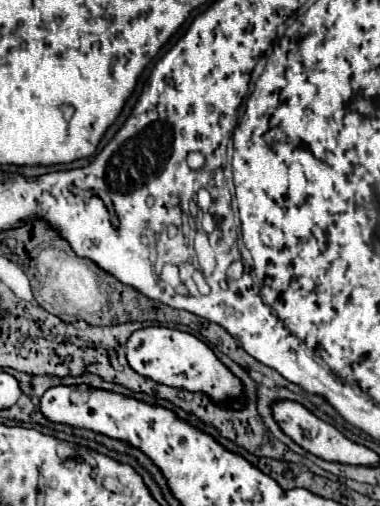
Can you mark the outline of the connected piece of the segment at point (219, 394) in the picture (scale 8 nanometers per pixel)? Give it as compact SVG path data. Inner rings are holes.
M151 326L151 328L141 328L133 332L133 336L127 342L127 360L135 368L135 372L167 386L175 388L185 388L191 392L209 392L213 400L225 400L231 402L233 408L241 404L241 380L235 378L213 354L213 350L197 340L195 336L173 330L173 328L163 328L163 326Z

